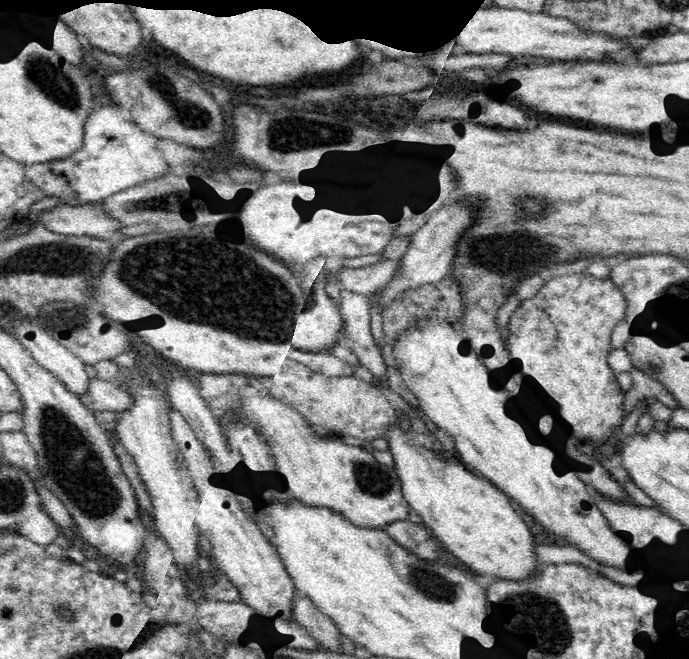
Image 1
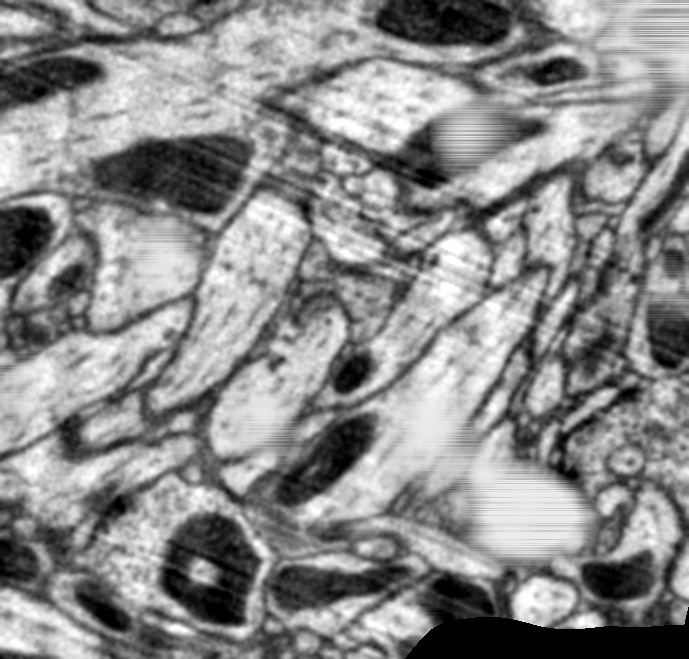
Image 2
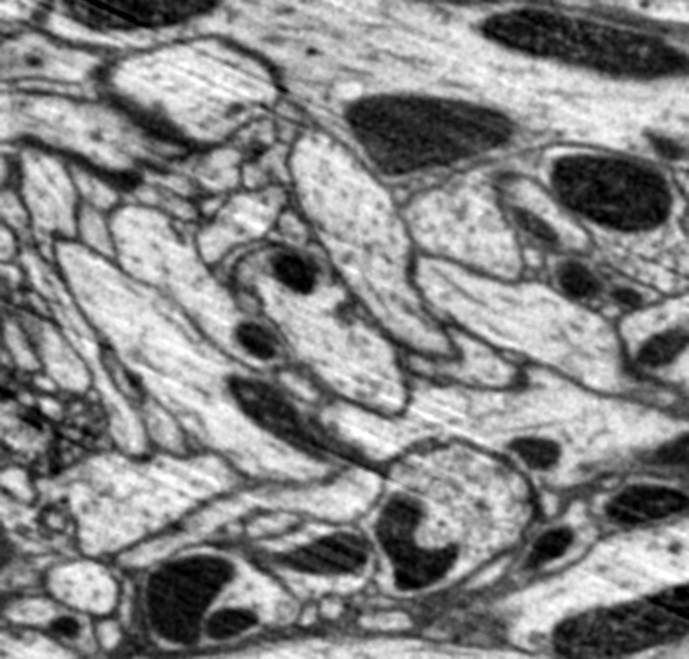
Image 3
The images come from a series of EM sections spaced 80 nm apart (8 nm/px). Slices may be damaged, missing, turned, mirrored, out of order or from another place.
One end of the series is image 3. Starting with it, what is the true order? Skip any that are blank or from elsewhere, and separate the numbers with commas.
3, 2, 1

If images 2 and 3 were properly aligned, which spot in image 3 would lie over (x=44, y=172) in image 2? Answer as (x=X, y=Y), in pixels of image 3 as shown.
(x=559, y=123)

